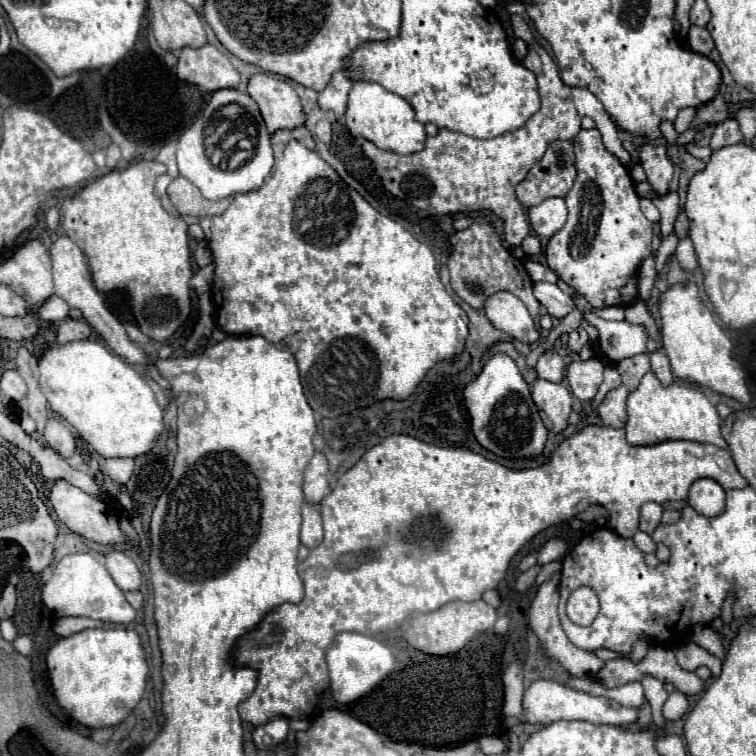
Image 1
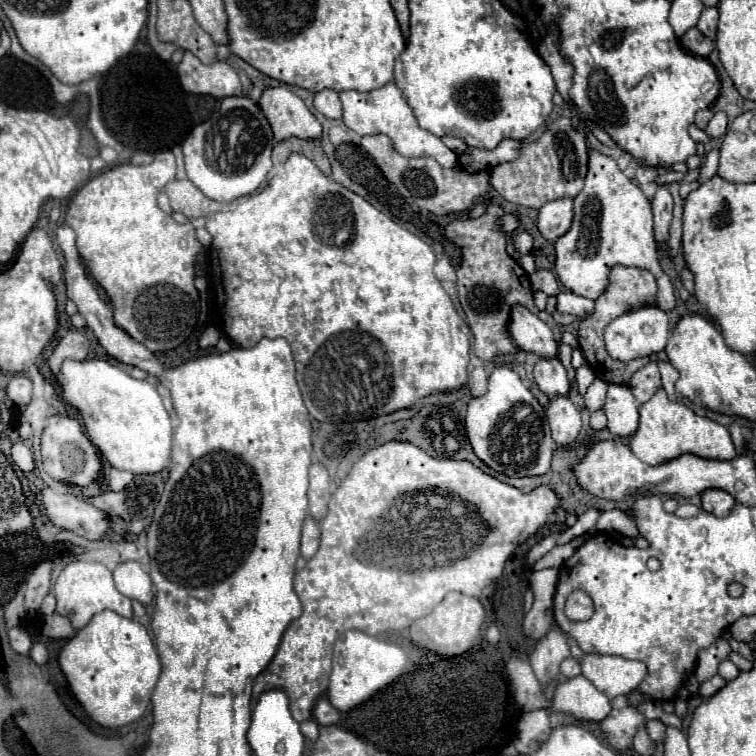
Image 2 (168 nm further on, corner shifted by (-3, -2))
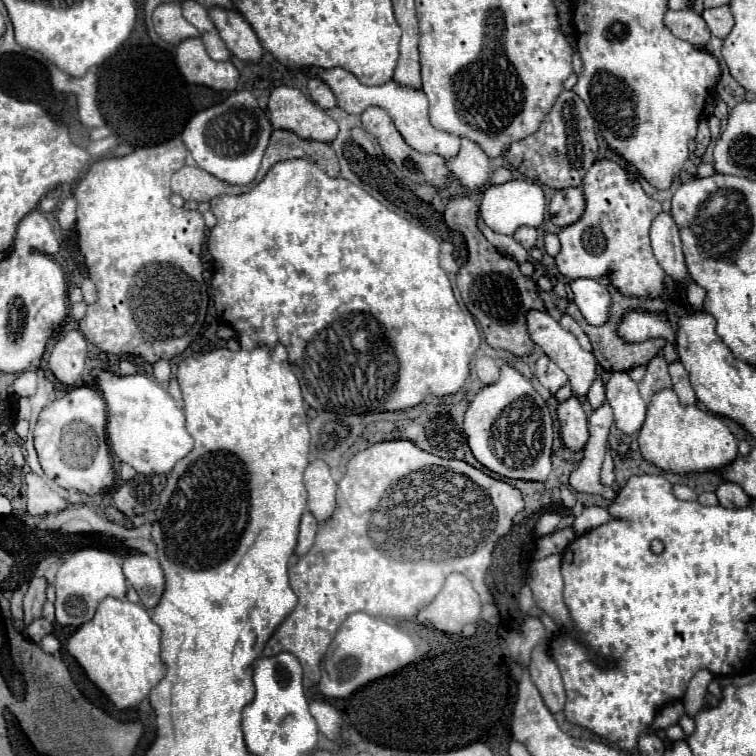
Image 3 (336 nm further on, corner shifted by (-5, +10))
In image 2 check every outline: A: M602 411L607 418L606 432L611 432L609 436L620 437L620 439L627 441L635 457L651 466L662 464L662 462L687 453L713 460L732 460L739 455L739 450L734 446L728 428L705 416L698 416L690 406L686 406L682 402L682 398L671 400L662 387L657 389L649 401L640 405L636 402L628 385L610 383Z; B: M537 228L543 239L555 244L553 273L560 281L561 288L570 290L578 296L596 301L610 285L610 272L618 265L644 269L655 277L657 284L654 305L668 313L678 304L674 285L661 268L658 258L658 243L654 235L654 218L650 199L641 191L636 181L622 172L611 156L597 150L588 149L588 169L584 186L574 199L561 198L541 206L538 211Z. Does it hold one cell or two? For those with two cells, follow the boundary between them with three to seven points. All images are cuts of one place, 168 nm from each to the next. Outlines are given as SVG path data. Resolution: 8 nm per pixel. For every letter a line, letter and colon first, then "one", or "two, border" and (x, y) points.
A: two, border (639, 404), (637, 409), (637, 427), (625, 440)
B: two, border (574, 199), (570, 225), (554, 243)

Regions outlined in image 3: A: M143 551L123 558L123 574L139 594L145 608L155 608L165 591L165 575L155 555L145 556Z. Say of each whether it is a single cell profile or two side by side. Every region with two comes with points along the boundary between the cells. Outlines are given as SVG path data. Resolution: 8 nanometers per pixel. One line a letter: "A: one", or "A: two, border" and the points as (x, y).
A: one

